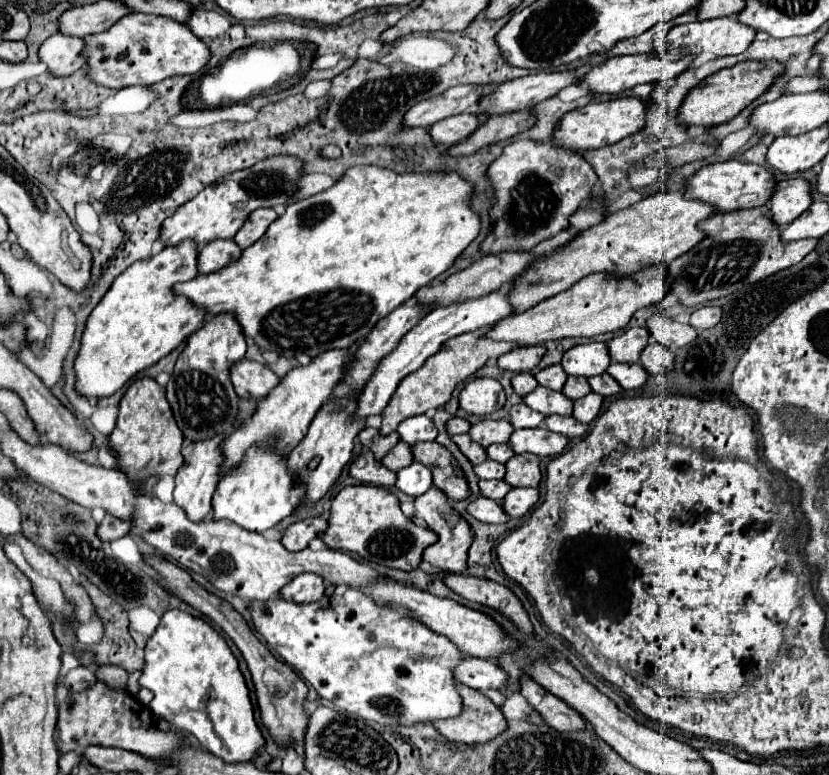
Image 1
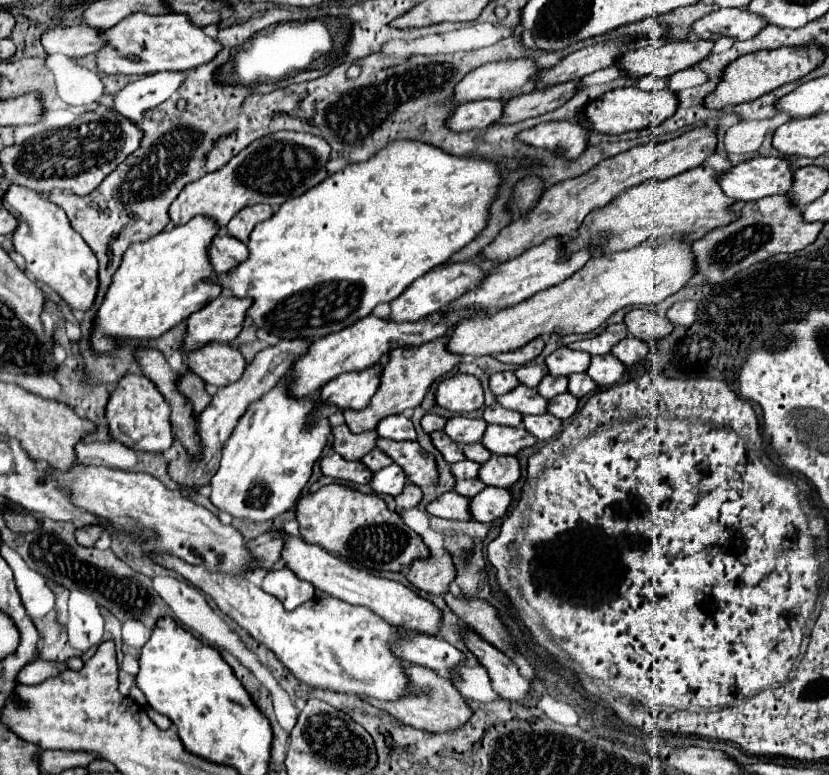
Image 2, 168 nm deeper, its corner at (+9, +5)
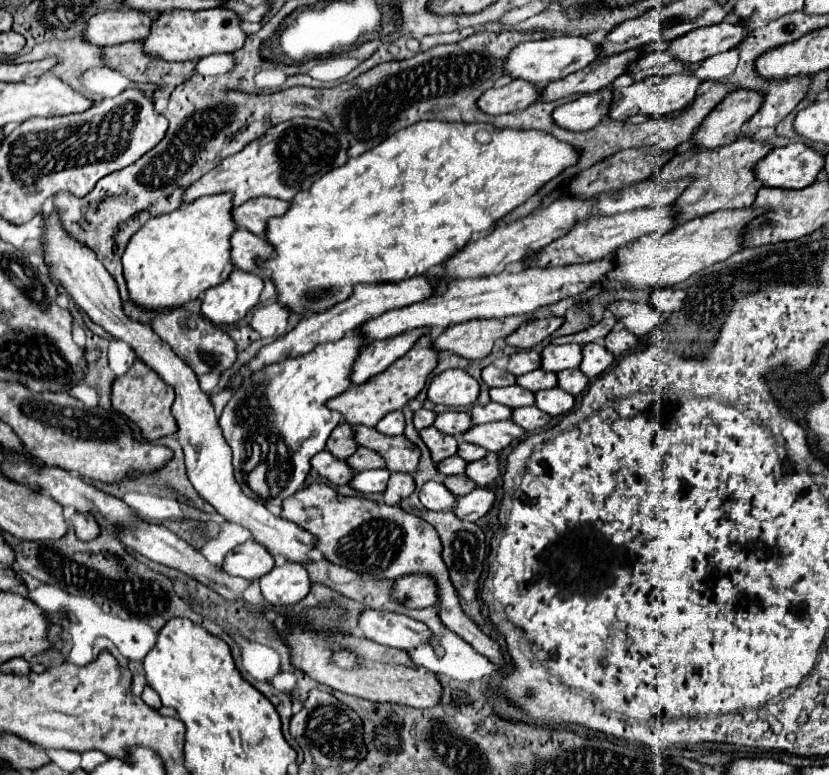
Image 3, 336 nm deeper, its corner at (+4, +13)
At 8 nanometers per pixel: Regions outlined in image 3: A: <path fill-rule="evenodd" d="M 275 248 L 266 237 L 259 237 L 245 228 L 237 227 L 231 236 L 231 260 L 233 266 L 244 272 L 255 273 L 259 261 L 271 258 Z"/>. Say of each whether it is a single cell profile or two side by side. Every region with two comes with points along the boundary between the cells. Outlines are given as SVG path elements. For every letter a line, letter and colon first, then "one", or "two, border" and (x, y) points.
A: one

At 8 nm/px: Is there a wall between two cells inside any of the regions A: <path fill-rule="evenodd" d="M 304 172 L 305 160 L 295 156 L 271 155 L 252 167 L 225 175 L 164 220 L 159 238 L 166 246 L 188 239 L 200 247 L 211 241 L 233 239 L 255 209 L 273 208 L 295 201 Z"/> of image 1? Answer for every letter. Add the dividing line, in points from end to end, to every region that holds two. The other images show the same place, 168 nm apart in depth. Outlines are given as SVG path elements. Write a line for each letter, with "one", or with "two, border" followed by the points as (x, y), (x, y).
A: one

